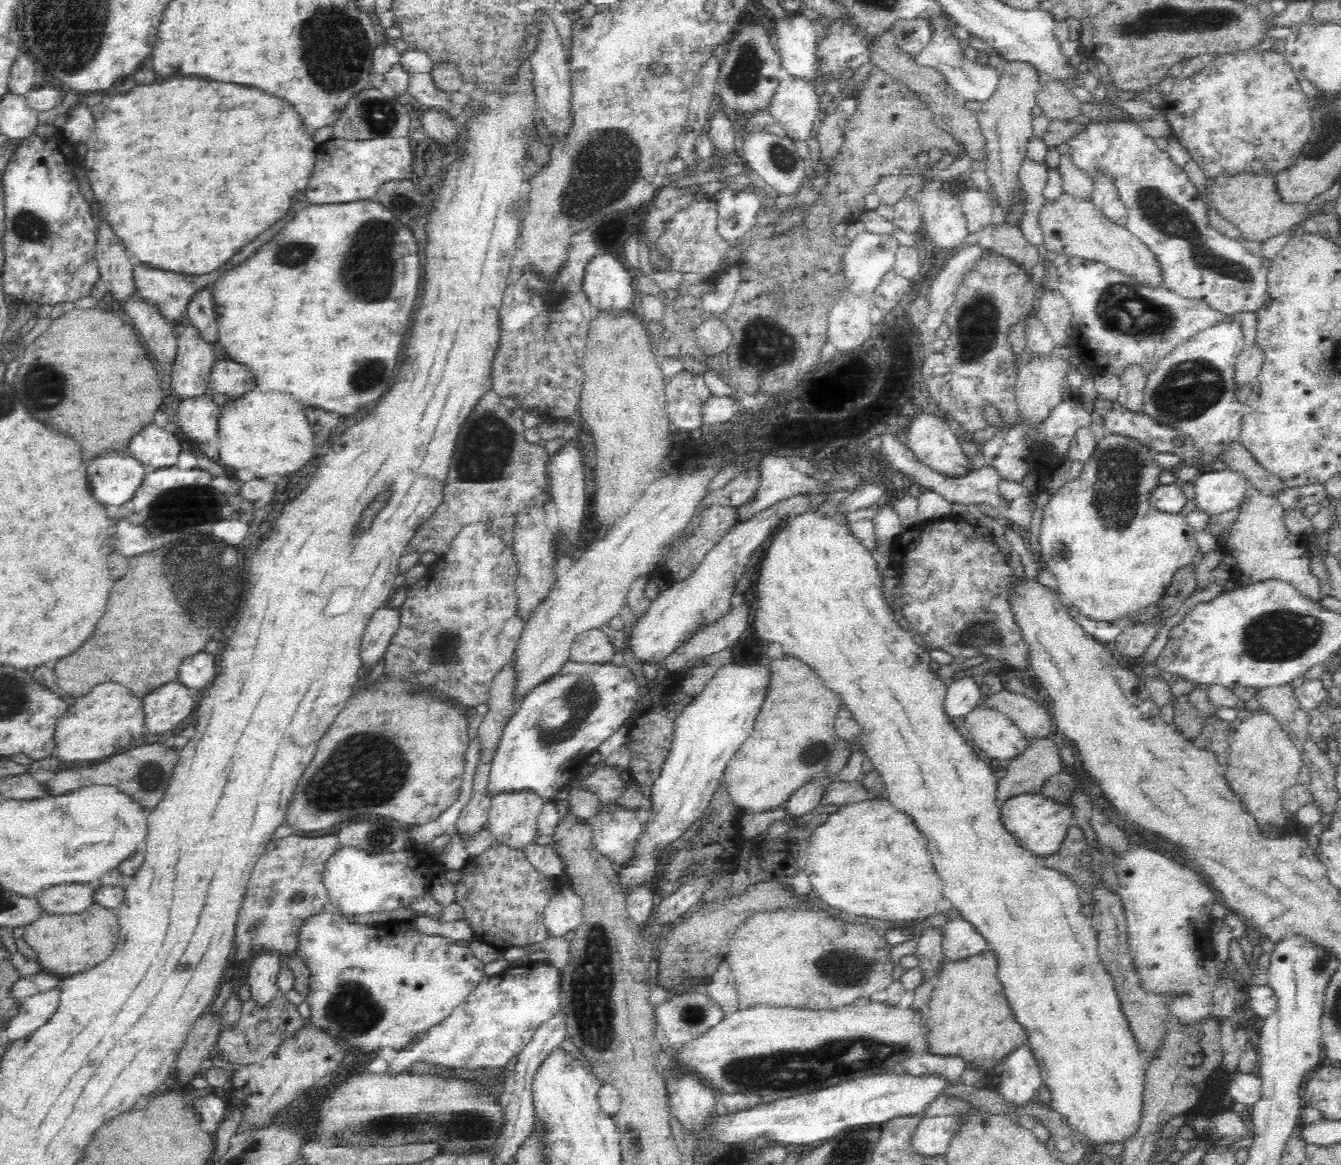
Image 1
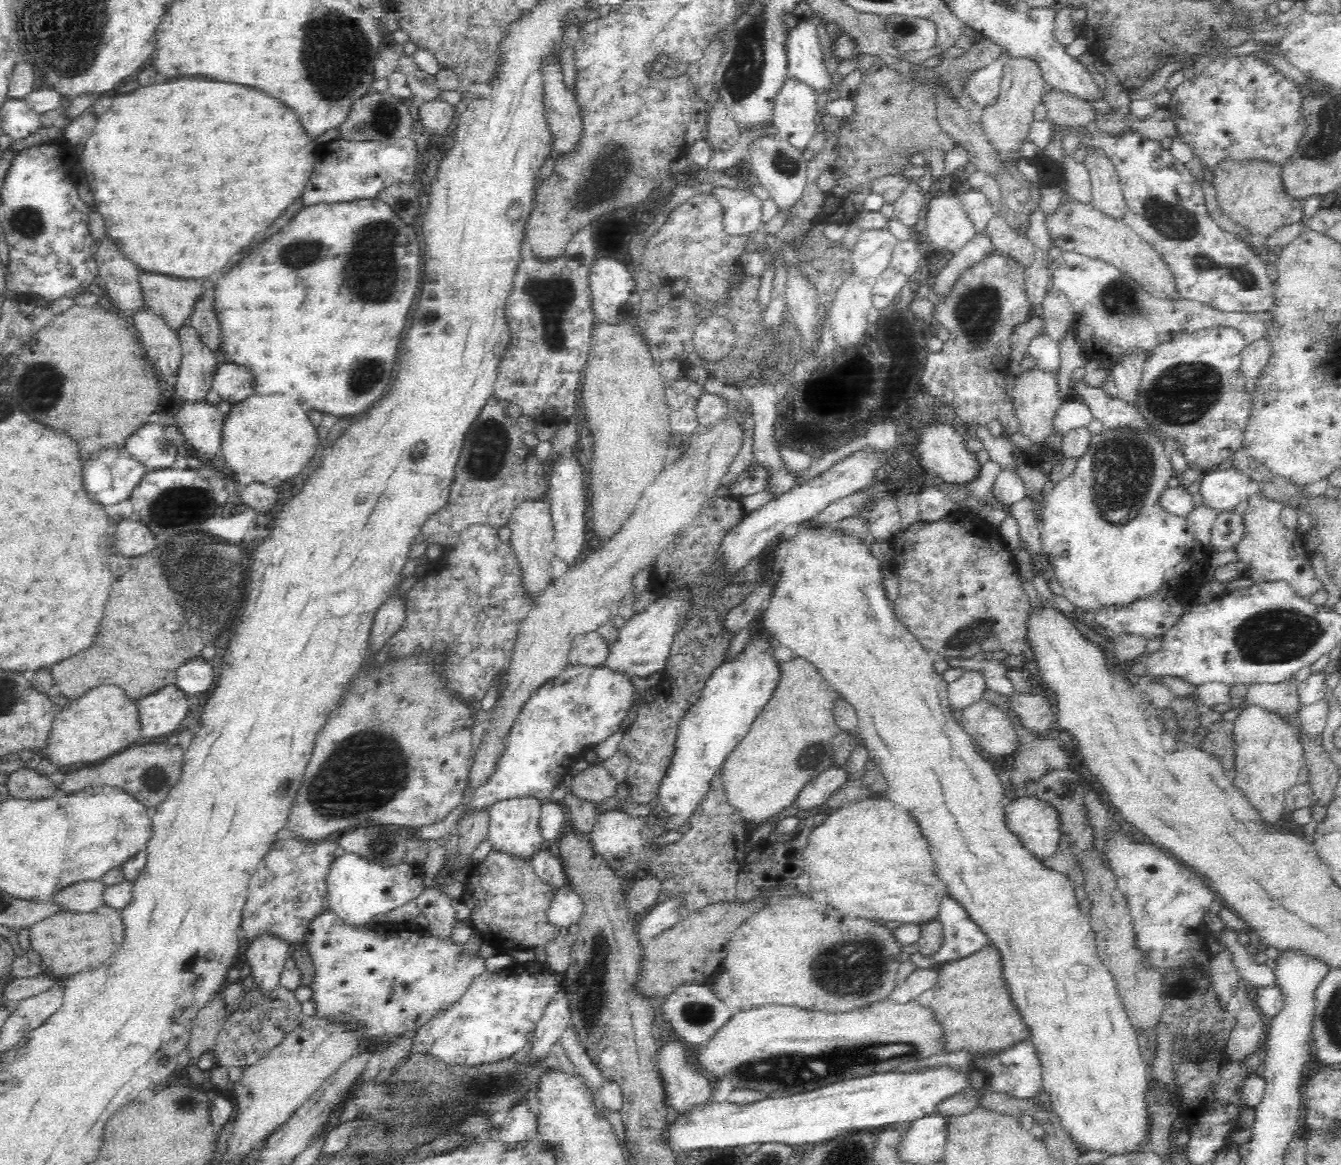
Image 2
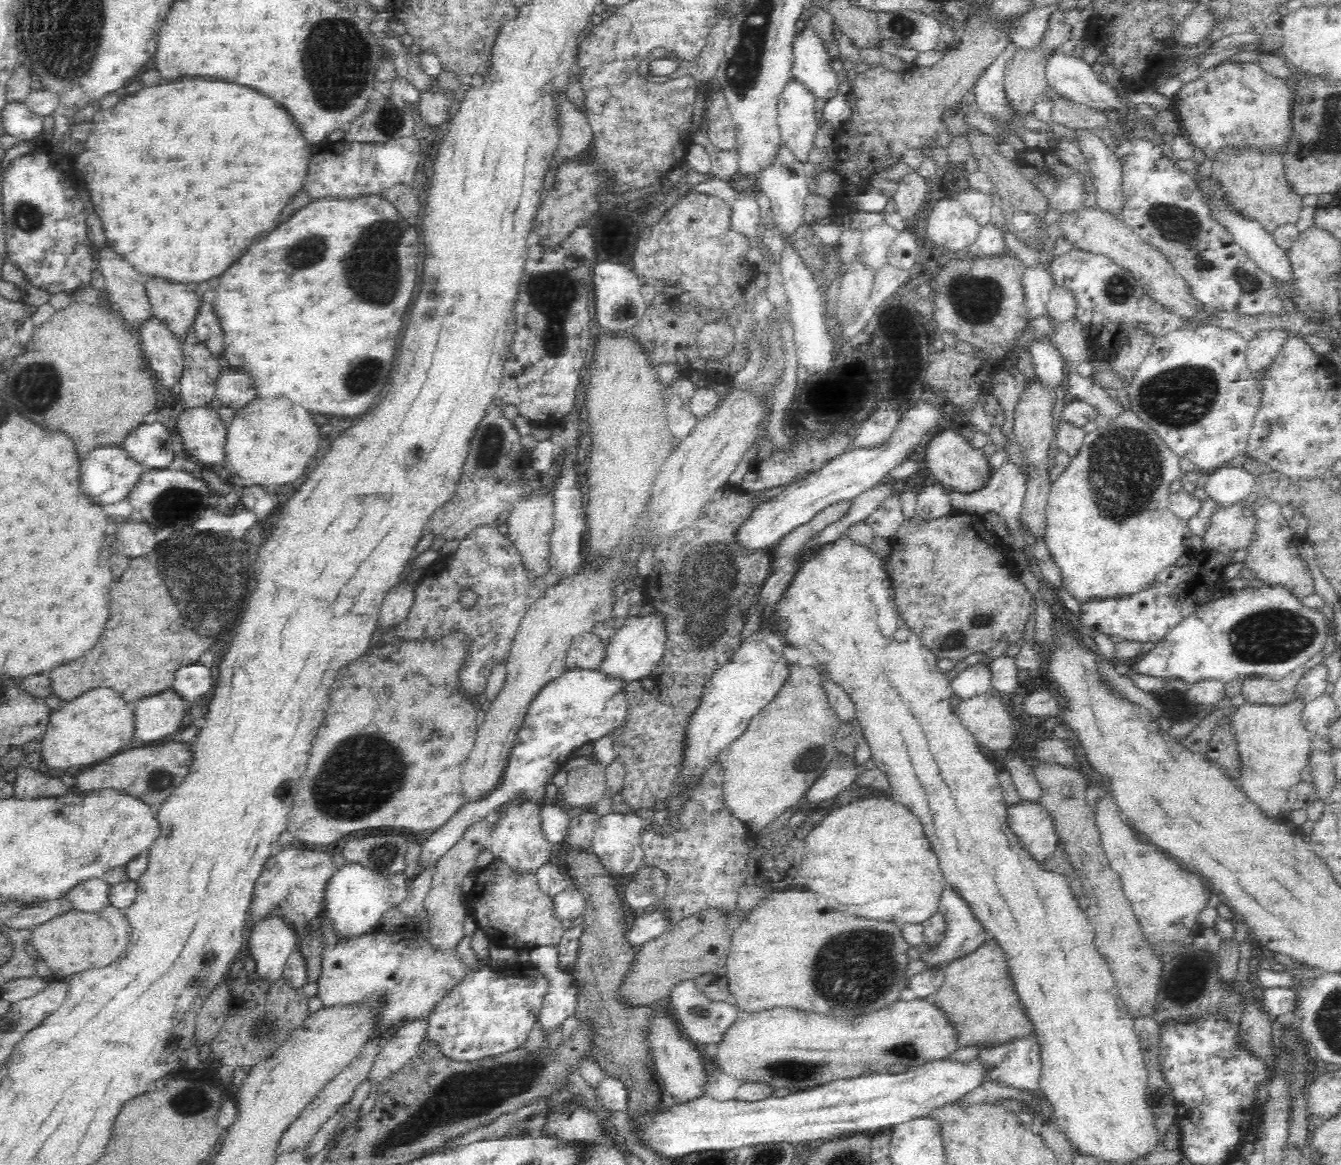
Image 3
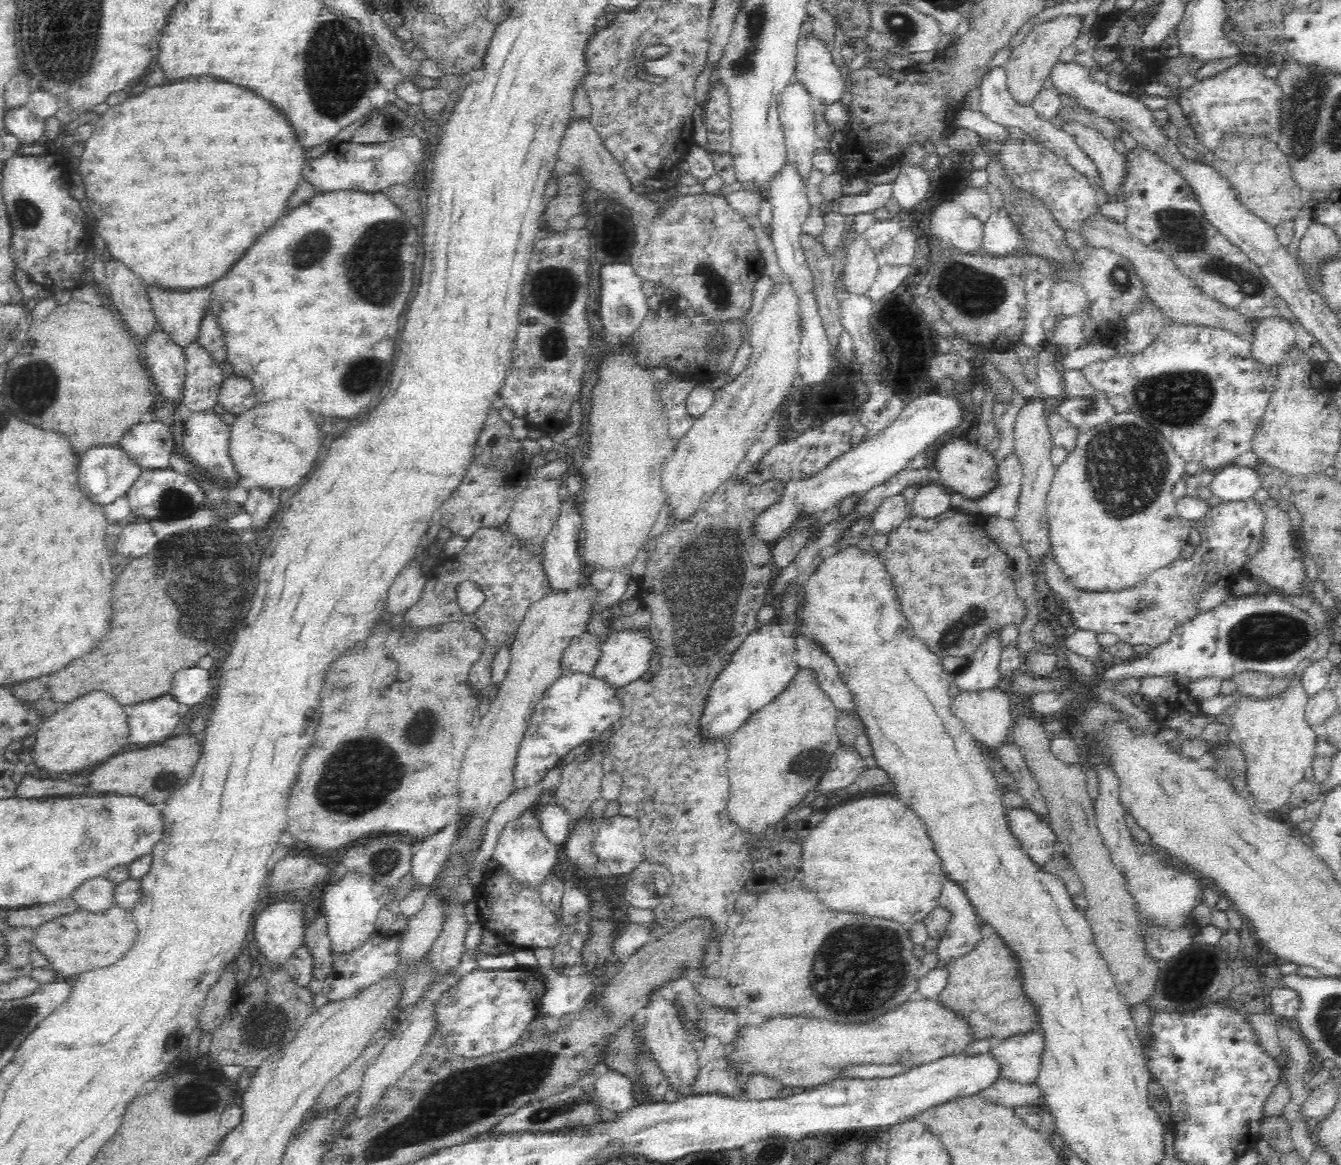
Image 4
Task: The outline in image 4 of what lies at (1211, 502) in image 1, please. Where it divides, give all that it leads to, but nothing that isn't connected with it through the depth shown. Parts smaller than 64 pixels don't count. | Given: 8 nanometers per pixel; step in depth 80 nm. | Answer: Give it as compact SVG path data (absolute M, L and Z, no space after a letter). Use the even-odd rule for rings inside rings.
M1233 464L1226 466L1222 470L1217 470L1214 480L1210 482L1209 489L1212 494L1216 495L1223 501L1239 501L1246 500L1254 496L1254 492L1258 492L1258 488L1264 487L1265 480L1261 478L1255 468L1244 468L1244 466L1235 466Z

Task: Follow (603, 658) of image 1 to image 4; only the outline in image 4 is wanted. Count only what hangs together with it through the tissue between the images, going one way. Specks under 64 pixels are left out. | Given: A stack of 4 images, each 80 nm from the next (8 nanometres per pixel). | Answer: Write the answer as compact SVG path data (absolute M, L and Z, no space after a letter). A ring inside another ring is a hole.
M583 632L575 636L562 652L562 674L590 674L600 660L601 643L596 636Z

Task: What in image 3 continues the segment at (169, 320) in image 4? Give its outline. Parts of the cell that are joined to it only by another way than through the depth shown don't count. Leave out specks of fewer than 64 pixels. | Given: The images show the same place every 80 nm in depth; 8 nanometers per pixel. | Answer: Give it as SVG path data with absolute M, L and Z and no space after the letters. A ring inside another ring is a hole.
M145 278L146 292L149 302L152 305L153 316L158 319L158 322L164 324L173 334L173 337L181 343L186 340L186 334L188 334L190 330L193 330L198 308L212 295L208 290L212 290L212 288L216 288L216 286L218 286L218 278L210 280L210 284L207 282L202 284L190 283L186 285L170 283L162 279Z

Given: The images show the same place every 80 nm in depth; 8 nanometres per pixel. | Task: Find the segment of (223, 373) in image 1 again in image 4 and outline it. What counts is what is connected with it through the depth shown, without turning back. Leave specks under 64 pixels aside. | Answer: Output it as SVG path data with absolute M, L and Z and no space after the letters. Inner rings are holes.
M231 375L222 382L218 402L223 409L236 416L252 410L258 404L252 384L246 378Z

